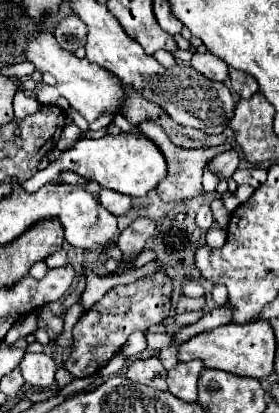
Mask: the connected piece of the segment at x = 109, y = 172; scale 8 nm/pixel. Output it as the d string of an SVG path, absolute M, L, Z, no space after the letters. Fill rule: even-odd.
M122 132L118 136L108 134L100 140L82 138L70 150L62 152L62 156L56 162L48 164L44 170L38 170L30 180L20 182L20 186L28 194L32 194L42 186L58 180L58 172L64 170L72 170L88 180L98 182L102 188L116 190L126 196L146 196L150 190L158 186L158 182L162 182L162 178L166 178L166 160L162 158L158 146L140 132Z

